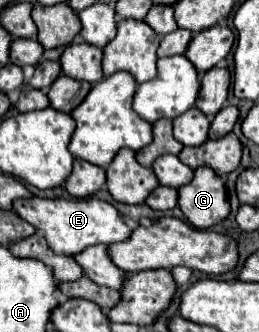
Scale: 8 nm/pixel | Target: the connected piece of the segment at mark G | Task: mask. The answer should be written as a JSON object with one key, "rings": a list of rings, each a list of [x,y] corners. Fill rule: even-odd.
{"rings":[[[212,168],[194,170],[194,180],[178,188],[178,206],[196,228],[220,224],[230,214],[226,186]]]}

